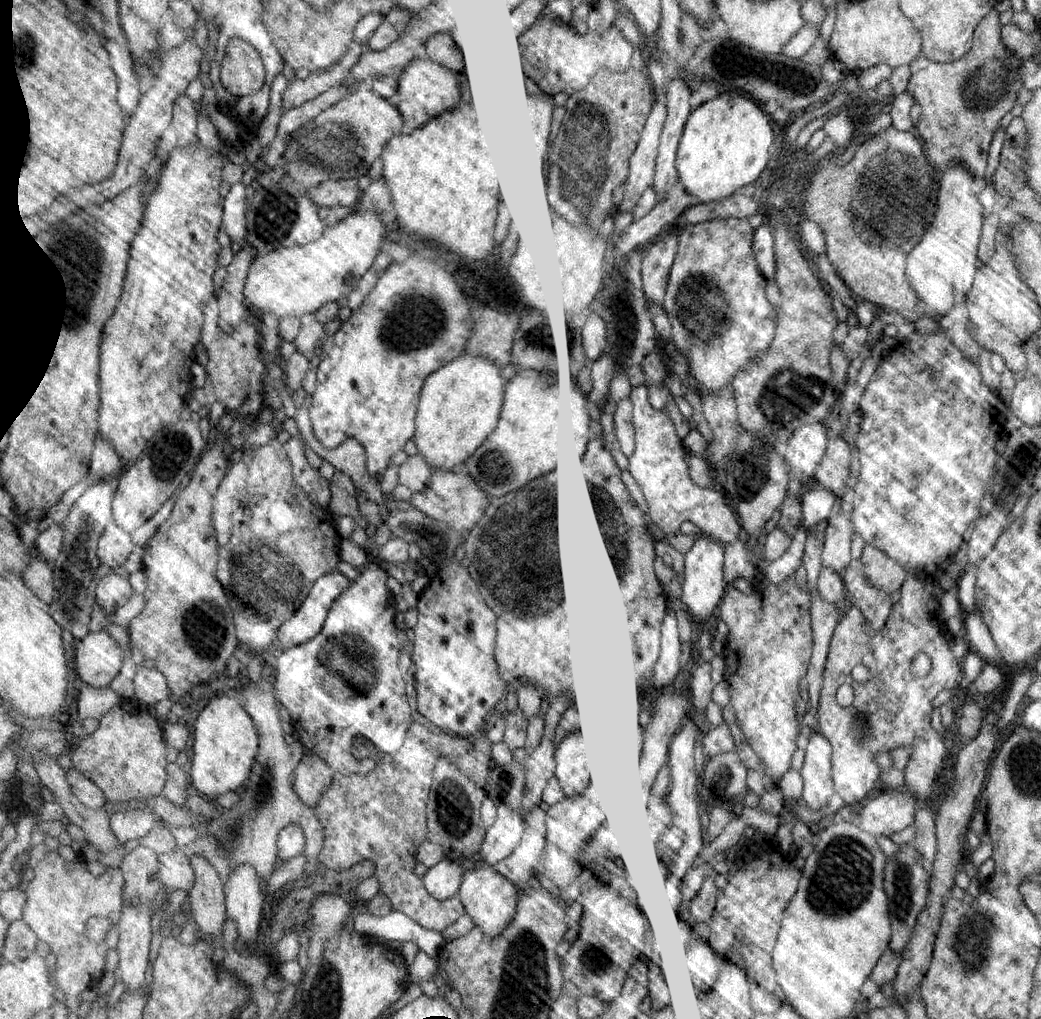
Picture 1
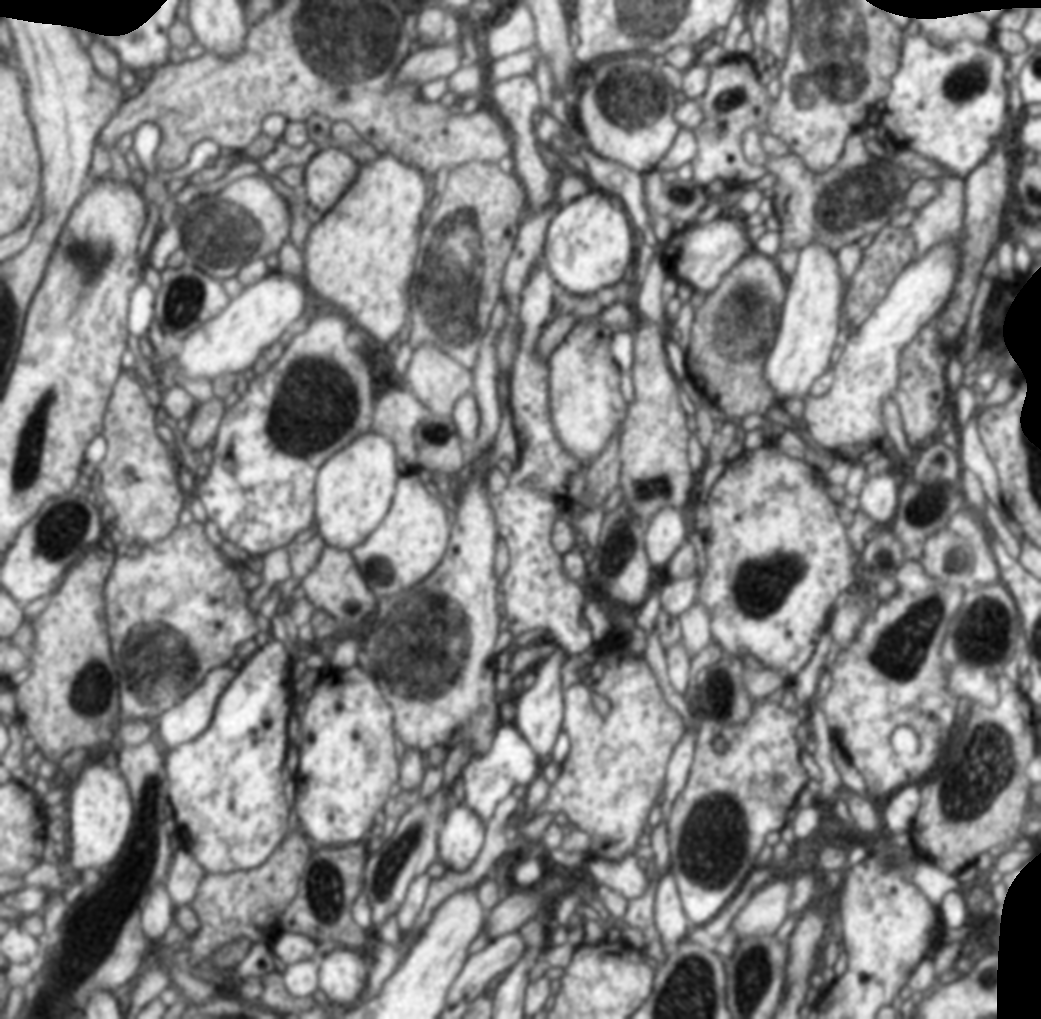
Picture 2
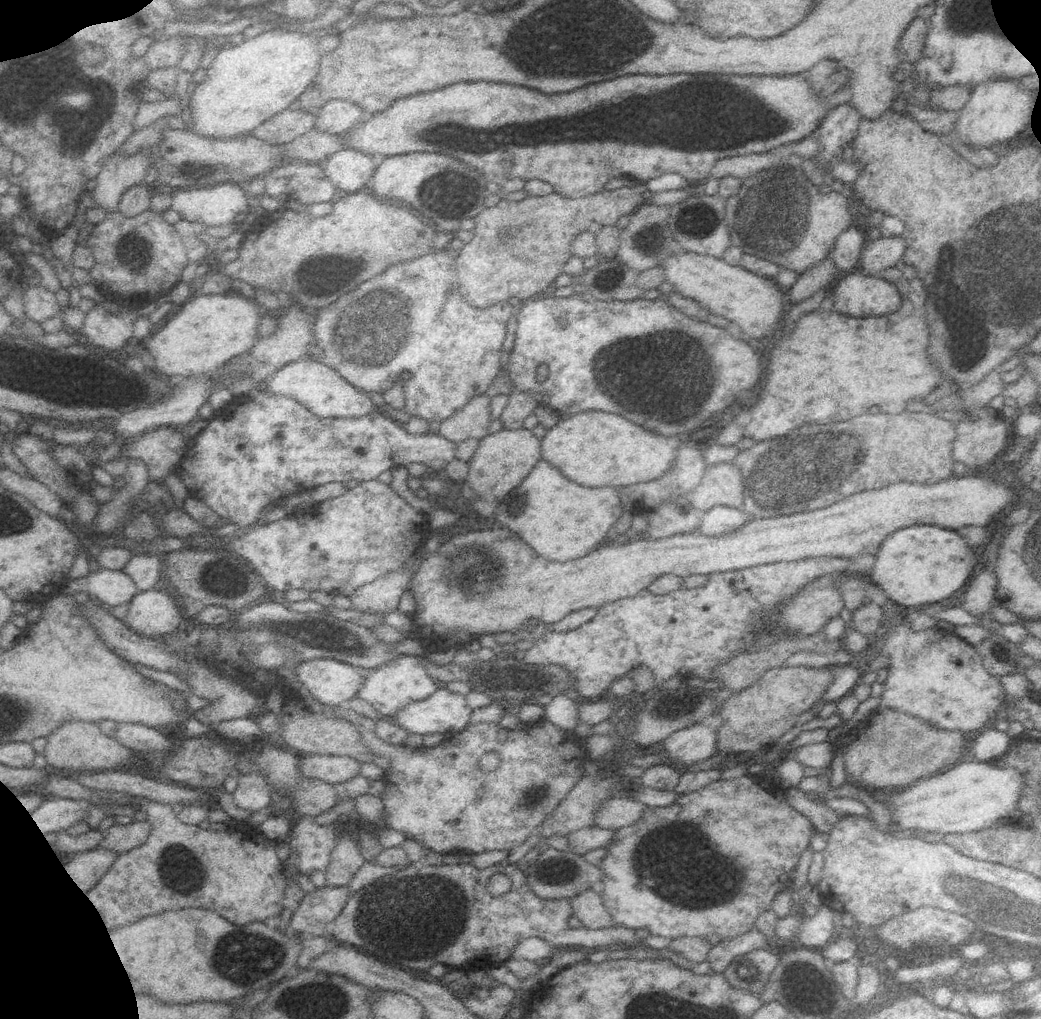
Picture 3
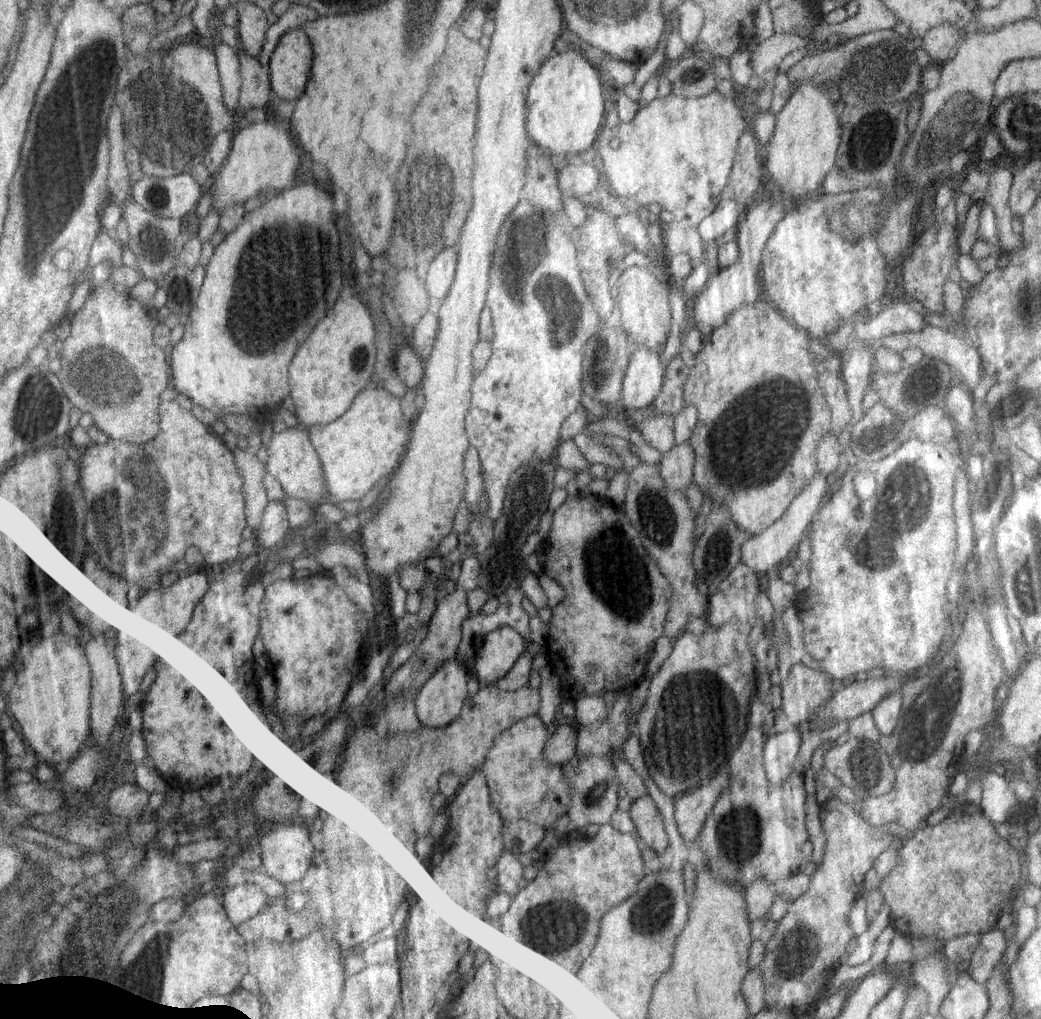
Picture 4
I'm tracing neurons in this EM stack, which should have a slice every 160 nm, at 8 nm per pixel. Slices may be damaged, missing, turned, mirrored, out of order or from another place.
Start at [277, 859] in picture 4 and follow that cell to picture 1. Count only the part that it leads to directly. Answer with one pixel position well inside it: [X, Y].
[490, 899]

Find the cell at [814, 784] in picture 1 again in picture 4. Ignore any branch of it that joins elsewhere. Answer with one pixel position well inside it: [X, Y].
[647, 819]

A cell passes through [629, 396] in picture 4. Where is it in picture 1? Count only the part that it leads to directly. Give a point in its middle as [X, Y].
[805, 445]

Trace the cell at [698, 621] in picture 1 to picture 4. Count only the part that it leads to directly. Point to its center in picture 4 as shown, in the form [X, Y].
[500, 650]

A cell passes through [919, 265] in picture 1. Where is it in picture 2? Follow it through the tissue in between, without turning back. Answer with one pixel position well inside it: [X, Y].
[810, 317]

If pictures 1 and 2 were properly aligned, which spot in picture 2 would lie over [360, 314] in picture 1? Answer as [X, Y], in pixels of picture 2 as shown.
[266, 405]

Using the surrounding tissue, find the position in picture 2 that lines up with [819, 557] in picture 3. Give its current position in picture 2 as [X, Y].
[542, 321]

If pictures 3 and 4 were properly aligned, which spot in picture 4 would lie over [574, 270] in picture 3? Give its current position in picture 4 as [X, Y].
[154, 328]

